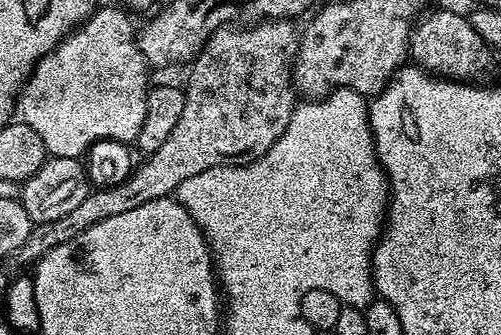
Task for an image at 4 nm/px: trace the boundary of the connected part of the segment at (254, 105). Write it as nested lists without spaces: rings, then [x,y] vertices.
[[[292,19],[258,20],[248,26],[226,26],[220,28],[213,37],[205,43],[205,47],[197,53],[192,61],[193,69],[189,72],[189,81],[183,84],[185,101],[183,114],[169,137],[163,141],[159,150],[148,153],[145,160],[134,167],[133,172],[119,186],[110,188],[93,188],[75,206],[75,210],[67,210],[65,216],[55,218],[51,222],[34,224],[33,232],[23,242],[23,246],[16,252],[16,259],[36,262],[45,256],[55,246],[67,242],[78,236],[83,230],[103,222],[107,218],[115,218],[115,214],[124,214],[127,210],[137,210],[143,202],[155,202],[172,197],[179,185],[187,182],[187,178],[194,174],[203,174],[203,170],[217,168],[221,164],[257,160],[271,146],[275,146],[277,139],[287,130],[287,122],[295,111],[299,96],[293,86],[293,65],[297,59],[297,45],[299,43],[299,28]]]

